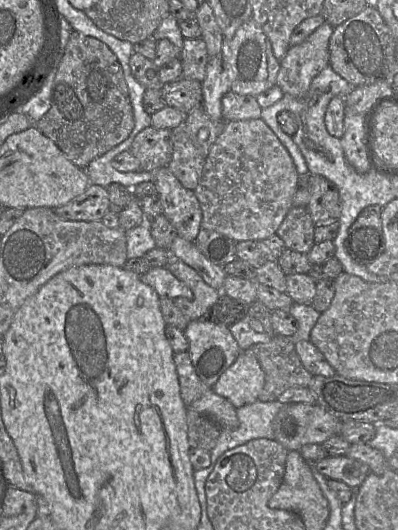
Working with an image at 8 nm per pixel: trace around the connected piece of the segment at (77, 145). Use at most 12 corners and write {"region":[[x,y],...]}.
{"region":[[73,30],[35,127],[74,165],[126,140],[128,86]]}

